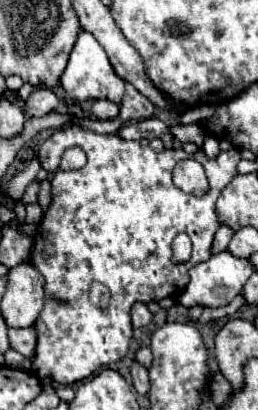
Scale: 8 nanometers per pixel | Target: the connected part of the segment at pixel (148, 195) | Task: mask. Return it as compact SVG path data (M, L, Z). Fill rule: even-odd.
M79 125L61 127L49 139L45 139L45 143L39 149L39 161L45 171L53 173L53 203L47 209L43 221L39 223L35 235L37 239L31 251L31 263L45 277L45 291L55 293L45 297L43 311L35 321L39 339L37 353L33 359L33 373L37 377L51 377L53 381L67 385L81 381L95 373L99 367L125 357L133 337L129 313L133 303L149 303L159 301L163 297L177 297L189 283L189 267L211 257L213 235L219 227L215 215L215 201L227 187L227 183L231 183L231 179L237 175L239 159L239 149L221 151L215 159L209 159L203 151L197 151L193 155L185 153L183 149L155 153L151 147L143 147L139 141L127 141L117 137L115 133L99 135ZM75 145L81 147L87 155L85 167L77 171L61 171L59 163L63 151ZM181 159L195 159L205 167L209 191L203 197L187 195L173 183L171 171L175 163ZM177 233L187 233L193 243L191 259L185 265L173 265L171 261L171 243ZM93 283L105 283L105 287L109 287L111 299L107 309L101 309L91 303L89 291Z

